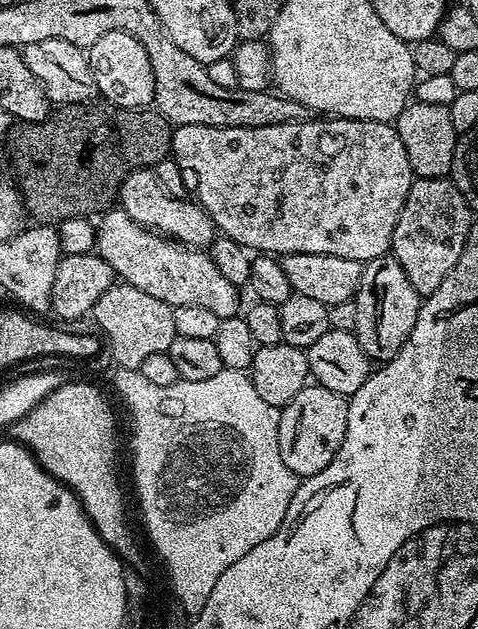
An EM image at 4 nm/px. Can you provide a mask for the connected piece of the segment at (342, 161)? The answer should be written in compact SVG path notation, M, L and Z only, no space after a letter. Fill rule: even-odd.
M314 118L310 122L283 124L282 126L254 126L253 128L215 128L214 126L176 126L170 132L170 152L185 173L196 175L194 196L201 208L208 211L213 225L223 235L239 242L244 248L256 254L271 254L277 258L290 254L334 254L338 258L350 258L367 262L385 255L391 249L394 226L406 194L414 179L410 158L406 158L406 146L398 138L392 124L373 120L342 120L339 118Z

